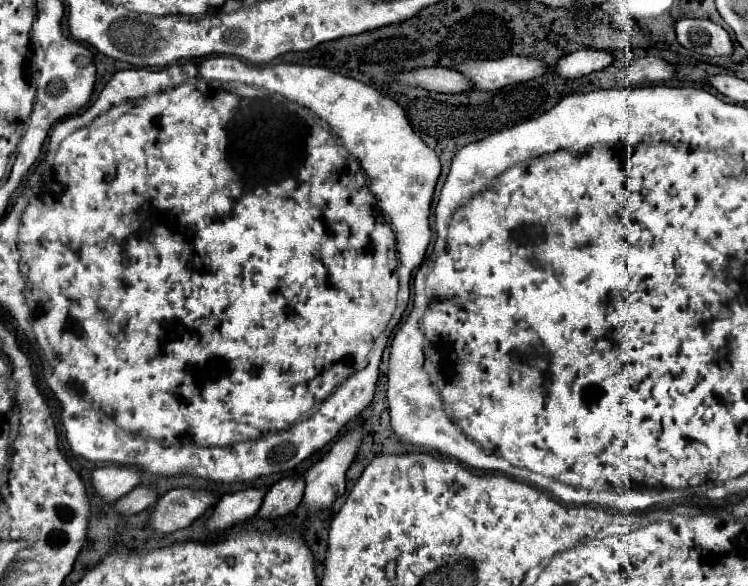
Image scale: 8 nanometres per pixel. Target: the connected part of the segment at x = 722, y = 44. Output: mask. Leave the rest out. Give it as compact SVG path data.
M680 19L676 23L676 39L688 51L698 55L730 55L732 41L724 27L708 19Z

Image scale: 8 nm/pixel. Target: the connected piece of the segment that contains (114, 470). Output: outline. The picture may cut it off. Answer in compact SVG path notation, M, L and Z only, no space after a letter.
M106 465L92 471L92 487L98 497L106 503L114 503L116 499L130 493L138 483L138 471L134 467L118 467L118 465Z

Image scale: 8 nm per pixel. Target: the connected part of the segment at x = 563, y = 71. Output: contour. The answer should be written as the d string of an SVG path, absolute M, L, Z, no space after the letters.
M578 49L572 51L556 61L554 73L562 79L578 79L594 71L602 71L608 65L612 65L614 57L608 51L596 51L596 49Z

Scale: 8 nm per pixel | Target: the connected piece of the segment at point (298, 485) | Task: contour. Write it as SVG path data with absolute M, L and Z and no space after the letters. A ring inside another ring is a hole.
M304 477L280 479L266 491L266 497L256 515L260 519L278 519L288 513L294 513L294 509L302 501L302 493L304 493Z

